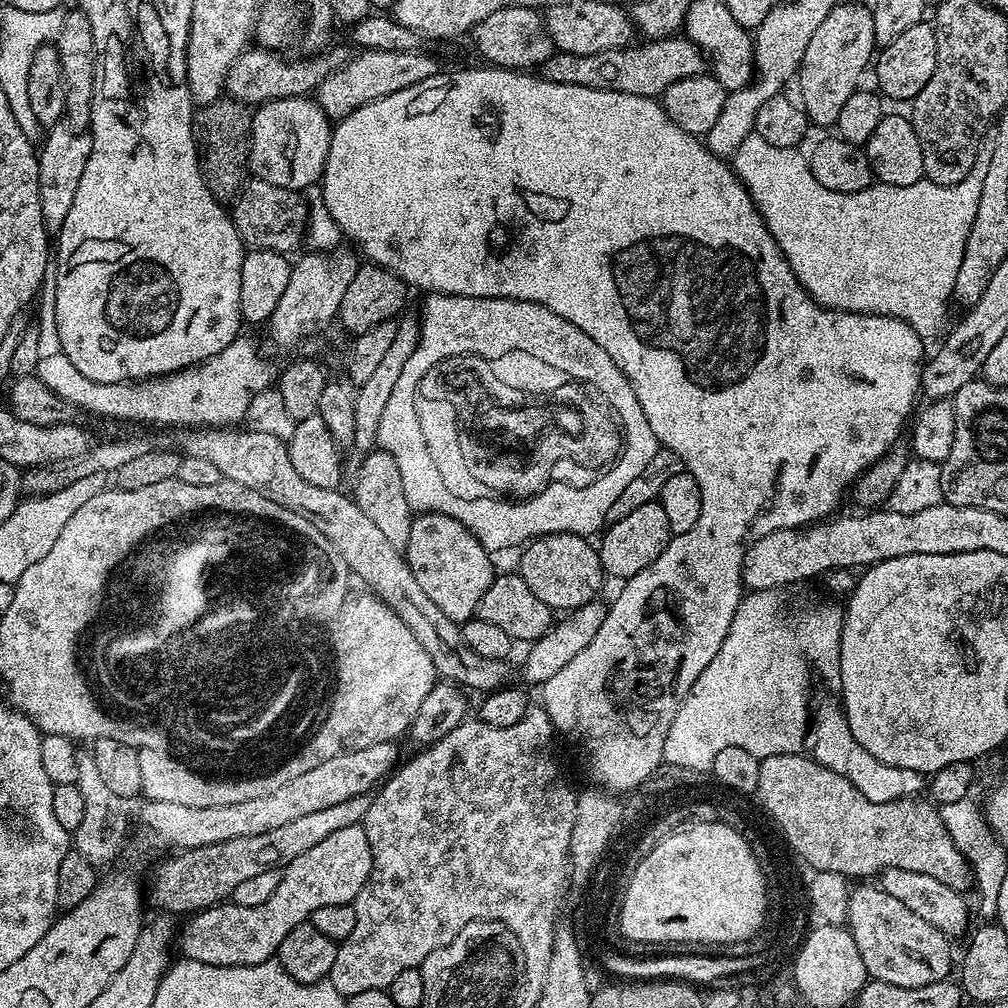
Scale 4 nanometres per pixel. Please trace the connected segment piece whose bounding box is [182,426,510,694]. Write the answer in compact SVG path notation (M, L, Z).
M244 426L201 427L189 431L184 440L183 453L187 456L203 458L215 465L223 479L239 482L242 486L250 486L250 490L258 490L262 498L270 498L270 502L278 502L278 506L286 506L286 510L294 510L310 526L314 526L330 542L330 546L346 562L349 573L361 580L363 587L371 595L380 599L402 622L406 622L406 630L418 638L418 646L426 650L430 662L434 662L437 677L451 682L461 689L473 688L479 694L495 692L505 687L508 680L508 660L498 658L482 658L482 654L474 654L466 642L462 642L460 625L455 624L431 598L426 598L422 586L410 570L404 553L399 548L390 546L390 542L362 514L355 499L348 496L340 488L323 488L306 482L294 471L290 463L287 443L274 434L249 432Z

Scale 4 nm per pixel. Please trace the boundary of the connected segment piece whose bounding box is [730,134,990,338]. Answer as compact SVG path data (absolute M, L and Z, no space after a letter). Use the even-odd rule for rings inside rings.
M753 134L744 139L730 158L732 171L746 186L750 198L756 203L756 209L760 211L765 226L770 230L776 245L782 250L790 270L794 270L798 282L814 300L825 308L834 308L841 312L859 312L866 316L890 316L894 320L906 321L922 338L934 335L943 326L944 319L948 316L948 300L950 304L956 291L958 266L962 266L962 254L966 250L970 226L974 226L974 214L978 214L978 198L982 198L982 185L990 167L989 149L984 146L980 147L970 174L966 174L966 178L957 184L935 184L927 178L919 180L911 186L890 186L873 182L866 190L857 192L826 190L826 186L822 186L822 182L818 182L818 178L814 178L808 165L808 156L800 151L799 147L770 146L770 142L766 142L766 138Z

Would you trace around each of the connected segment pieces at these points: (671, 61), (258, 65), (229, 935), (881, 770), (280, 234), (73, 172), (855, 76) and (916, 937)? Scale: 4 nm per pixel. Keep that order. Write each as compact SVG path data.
M683 35L652 38L635 46L601 50L596 54L566 54L553 51L552 57L541 64L538 72L550 82L566 82L566 86L590 86L590 90L614 90L622 94L663 97L664 91L682 78L701 75L706 57L696 44Z
M252 46L239 56L225 78L223 91L231 99L241 104L259 106L271 100L281 100L291 96L308 96L315 93L317 86L323 82L336 68L344 65L346 53L337 46L303 58L289 58L275 50Z
M358 824L343 827L342 830L330 834L328 838L285 865L280 874L278 887L274 889L274 894L270 894L270 898L266 898L266 902L258 906L238 906L231 902L223 902L196 912L189 919L192 921L181 932L179 929L179 955L185 960L206 962L210 966L223 968L254 966L271 960L275 957L278 946L282 946L282 938L286 938L286 934L290 934L294 926L307 922L310 914L314 914L314 910L319 910L321 906L342 906L353 903L371 873L372 851L370 842L366 842L366 830Z
M835 699L824 700L820 705L815 705L814 719L810 724L810 755L812 759L842 774L858 789L870 802L886 802L898 800L901 797L912 798L923 793L926 780L923 775L914 770L900 770L894 766L886 766L886 762L878 762L874 754L866 754L862 746L858 746L858 738L850 734L850 726L844 717L844 709Z
M255 178L249 179L230 208L230 215L240 239L252 250L265 248L271 252L291 253L291 248L298 247L300 240L302 244L308 230L308 204L302 197L300 192L291 192L282 186L270 186L270 182Z
M64 122L47 129L38 148L38 194L42 198L42 218L49 233L59 233L66 222L66 214L70 214L74 194L78 191L78 181L82 179L82 170L86 170L86 158L90 158L91 153L92 138L87 131L70 128Z
M838 2L830 10L830 14L826 14L826 22L822 22L818 30L814 30L814 38L810 38L810 46L806 46L806 54L798 73L798 100L815 127L817 124L820 128L831 129L835 125L846 98L850 98L850 94L854 94L861 87L860 79L867 68L869 71L877 48L872 9L867 3Z
M860 882L848 893L846 927L862 954L869 977L895 986L918 987L949 979L952 968L952 948L942 930L921 919L893 895L872 882Z

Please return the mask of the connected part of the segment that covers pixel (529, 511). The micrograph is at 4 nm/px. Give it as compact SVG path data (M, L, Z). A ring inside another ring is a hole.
M441 292L425 295L423 299L429 305L424 343L404 368L395 395L386 402L376 435L377 445L387 450L394 462L398 462L398 474L402 474L402 490L406 490L406 502L412 507L413 513L437 512L454 518L466 526L470 534L474 534L474 538L489 554L504 552L507 548L519 549L538 536L550 534L569 532L585 538L595 537L609 523L610 506L614 506L622 490L626 490L626 485L635 476L642 474L642 470L650 463L650 458L654 458L662 446L656 440L654 430L650 430L650 422L646 422L646 414L638 403L638 394L634 394L634 386L630 386L626 374L614 366L614 358L610 358L610 354L606 354L606 350L602 350L594 338L582 334L574 322L558 318L554 310L546 310L546 306L541 304L497 296L470 298ZM465 349L485 354L526 350L526 354L553 364L555 370L600 387L608 400L619 409L627 429L627 452L624 453L623 460L600 483L594 483L591 487L553 487L544 492L544 496L535 495L517 505L481 500L466 502L450 496L441 487L436 469L424 450L420 430L412 413L412 391L435 359Z

